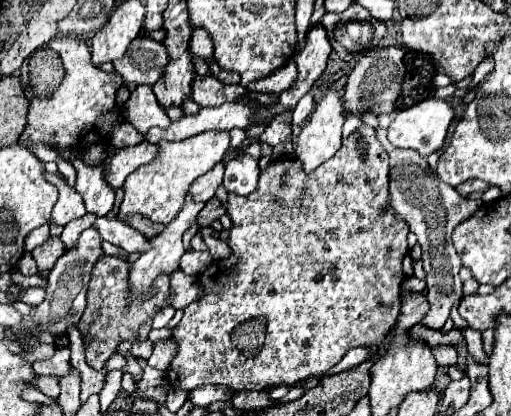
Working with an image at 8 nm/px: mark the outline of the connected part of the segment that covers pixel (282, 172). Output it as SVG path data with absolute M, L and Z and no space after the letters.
M362 124L358 132L344 138L342 148L330 160L326 160L310 174L306 174L300 168L300 160L296 158L284 162L270 162L270 166L260 174L258 188L248 196L228 194L228 206L230 206L228 214L232 218L228 246L232 248L232 252L228 258L212 262L202 274L198 274L198 282L202 276L204 294L202 298L184 308L184 318L172 330L172 338L178 340L178 354L170 362L166 376L174 388L190 392L204 384L224 384L230 390L240 392L240 390L266 390L280 384L296 386L302 380L326 376L330 368L336 366L350 348L366 346L372 348L372 354L380 350L382 340L392 330L392 324L396 324L396 318L400 314L400 282L404 280L402 258L408 254L406 236L410 228L404 220L400 220L400 216L396 216L396 212L392 212L392 206L388 204L388 154L376 140L376 130L372 126Z

